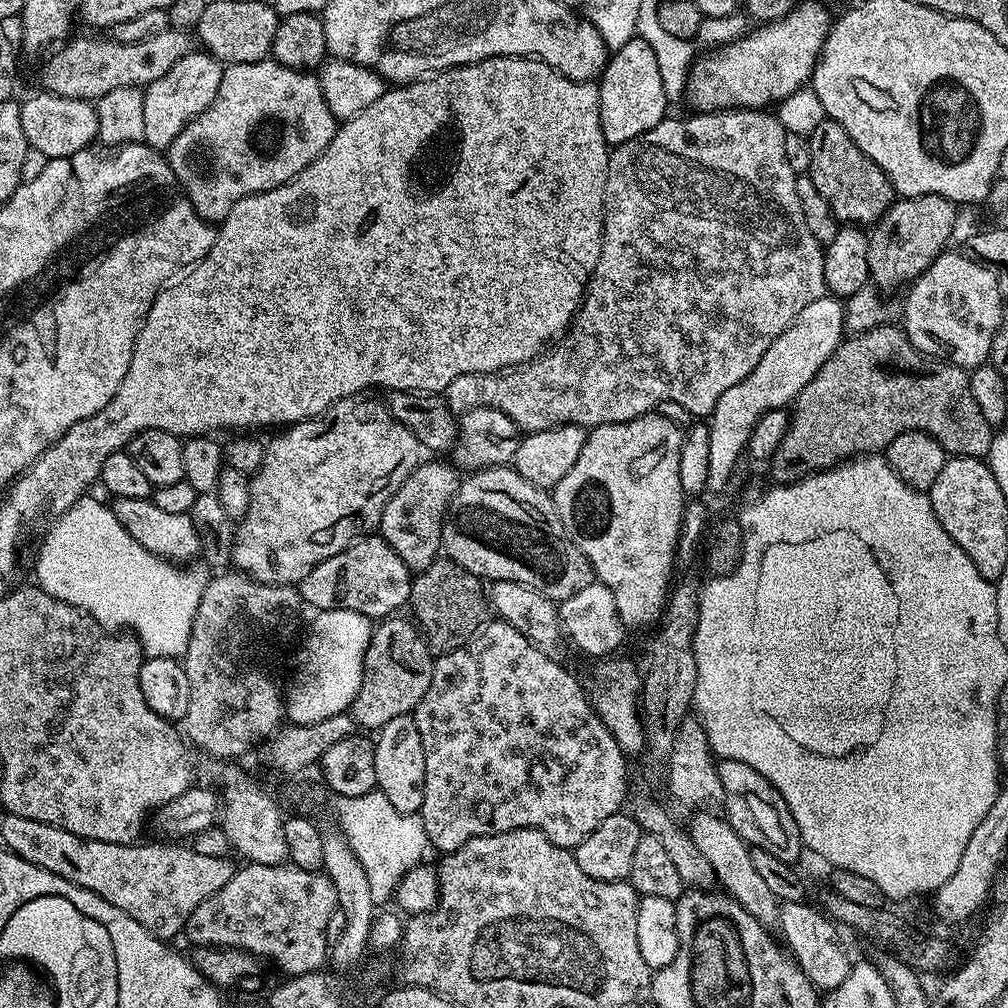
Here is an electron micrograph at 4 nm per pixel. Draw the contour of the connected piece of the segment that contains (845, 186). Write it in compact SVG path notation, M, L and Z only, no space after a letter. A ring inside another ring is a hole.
M825 119L808 137L810 166L807 175L812 177L818 194L830 202L837 220L848 226L871 226L883 216L894 199L894 189L880 167L838 126L836 120Z

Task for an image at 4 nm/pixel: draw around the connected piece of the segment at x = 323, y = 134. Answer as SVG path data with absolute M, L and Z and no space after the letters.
M269 58L259 60L257 64L229 64L222 74L222 82L218 86L218 94L214 94L214 102L210 102L210 106L202 114L198 114L191 122L182 130L182 134L178 134L178 138L166 150L166 159L174 170L176 180L180 184L180 188L184 191L188 201L194 206L194 210L203 220L209 222L223 222L230 214L230 210L244 196L253 196L255 192L265 192L271 188L277 188L283 184L287 184L289 180L293 180L300 171L306 166L310 166L310 162L314 162L326 150L326 146L334 138L338 127L338 122L330 114L330 106L326 106L324 95L322 94L322 86L319 79L315 75L308 72L296 72L292 68L287 68L281 64L277 64L275 60Z

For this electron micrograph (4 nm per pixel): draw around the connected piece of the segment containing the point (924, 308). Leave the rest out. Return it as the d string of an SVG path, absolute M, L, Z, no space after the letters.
M952 251L941 252L917 280L911 281L904 300L902 327L925 356L971 370L988 360L1006 297L998 290L998 278L986 265L963 251Z

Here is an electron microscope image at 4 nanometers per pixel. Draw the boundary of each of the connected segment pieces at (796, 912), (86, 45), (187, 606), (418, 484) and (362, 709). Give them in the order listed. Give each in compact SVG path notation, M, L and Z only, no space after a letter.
M786 900L780 905L778 929L780 928L788 942L786 946L792 959L806 974L812 987L821 993L831 994L838 986L842 986L842 982L846 982L846 974L850 974L854 960L853 957L848 957L848 952L836 933L837 925L827 915L824 916L804 900Z
M161 30L148 40L129 44L119 44L111 38L91 40L90 37L84 36L81 40L76 39L69 39L59 45L47 57L49 60L41 66L40 80L44 83L41 84L43 91L52 92L56 96L95 102L102 94L118 90L118 86L143 89L162 78L162 74L166 74L174 66L174 62L178 62L178 58L182 58L194 48L193 37L184 30Z
M92 494L85 495L74 507L59 513L57 520L60 521L49 530L48 537L36 556L39 587L54 598L70 602L70 606L78 606L83 612L89 612L104 628L131 630L140 641L145 657L183 657L190 642L194 616L204 593L206 576L200 572L180 573L175 563L147 552L138 542L134 542L134 538L130 538L118 518L114 518L111 507L95 500Z
M443 459L417 464L416 469L398 486L396 493L386 502L378 525L379 535L406 562L409 572L415 574L426 570L441 555L444 539L444 518L453 494L460 489L461 473L451 463L443 464Z
M384 618L373 627L370 646L364 659L362 686L353 702L350 715L361 729L379 730L393 718L415 713L426 694L434 663L419 627L411 619Z

